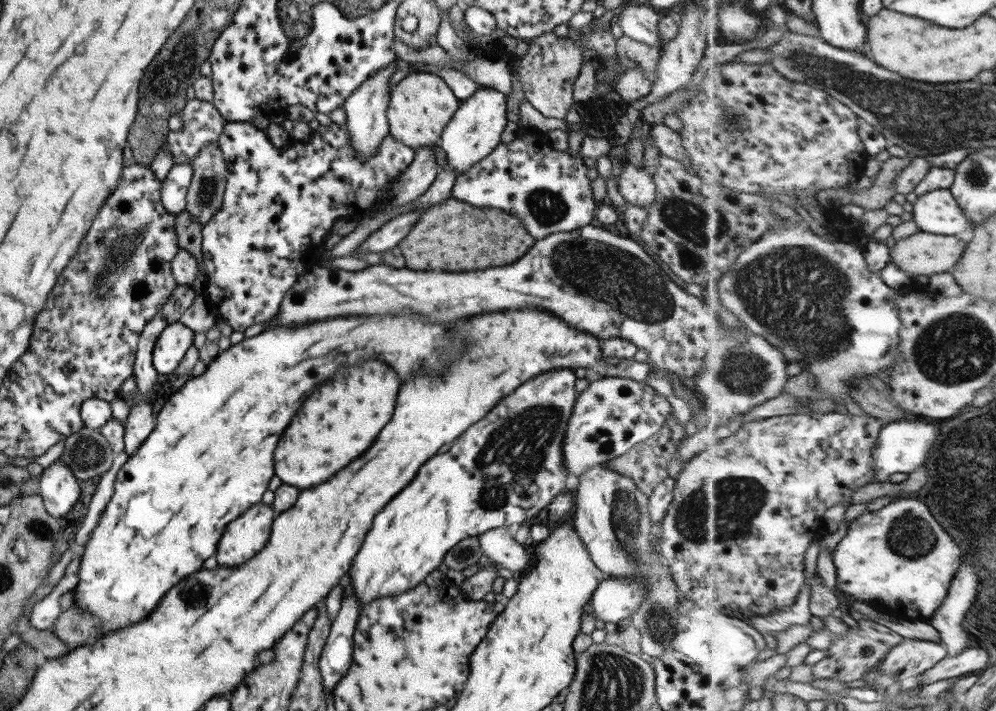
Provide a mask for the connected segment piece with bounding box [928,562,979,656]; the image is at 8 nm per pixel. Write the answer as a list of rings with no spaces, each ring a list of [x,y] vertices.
[[[962,563],[952,582],[950,595],[934,616],[928,620],[939,632],[940,640],[946,645],[948,656],[959,656],[974,645],[963,626],[965,616],[975,602],[975,584],[979,582],[977,564]]]

